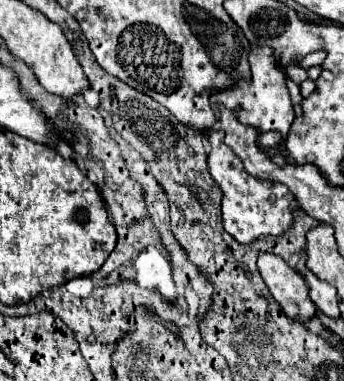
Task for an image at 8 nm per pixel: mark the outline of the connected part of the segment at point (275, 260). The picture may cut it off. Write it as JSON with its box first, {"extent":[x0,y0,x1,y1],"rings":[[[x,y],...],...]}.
{"extent":[258,251,316,323],"rings":[[[260,251],[258,269],[272,297],[278,301],[278,305],[290,319],[304,323],[314,317],[316,307],[308,297],[306,281],[294,269],[290,269],[282,257]]]}

